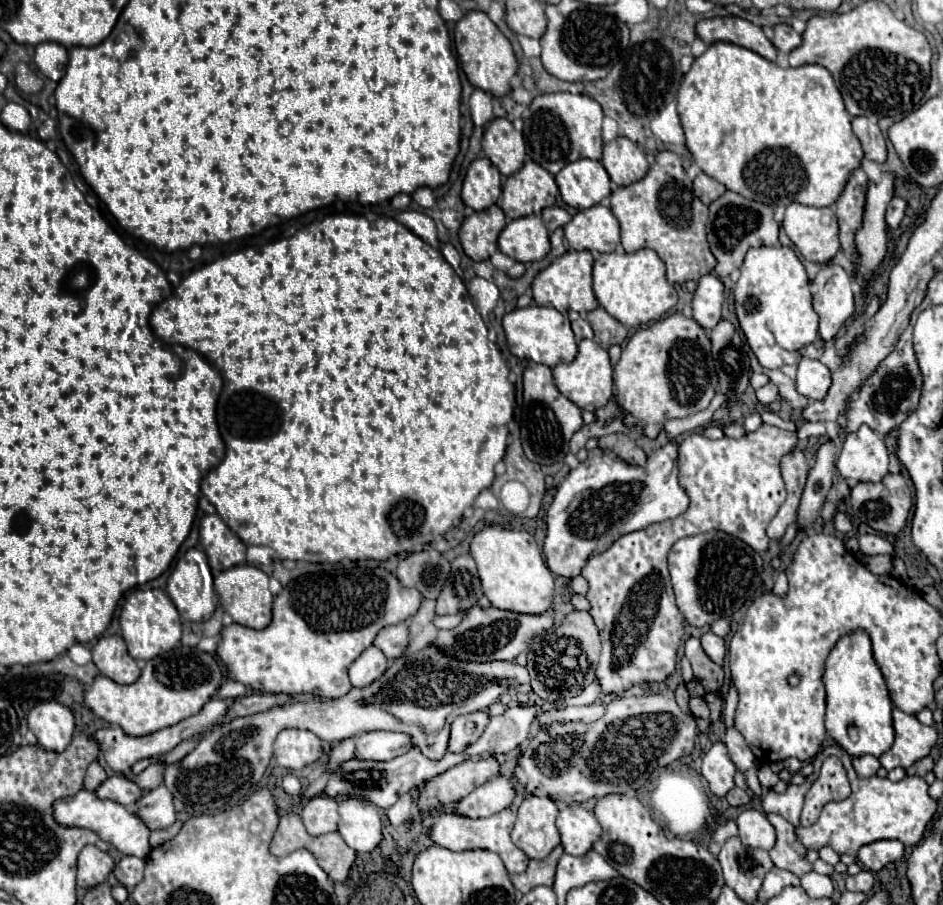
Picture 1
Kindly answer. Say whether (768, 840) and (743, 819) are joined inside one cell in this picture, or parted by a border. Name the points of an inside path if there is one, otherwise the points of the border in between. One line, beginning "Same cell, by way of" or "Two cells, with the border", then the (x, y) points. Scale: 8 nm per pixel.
Same cell, by way of (754, 833)

